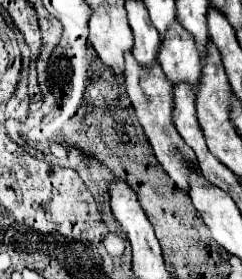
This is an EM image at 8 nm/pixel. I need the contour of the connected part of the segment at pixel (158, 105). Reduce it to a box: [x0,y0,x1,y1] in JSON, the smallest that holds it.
[125,52,197,192]

